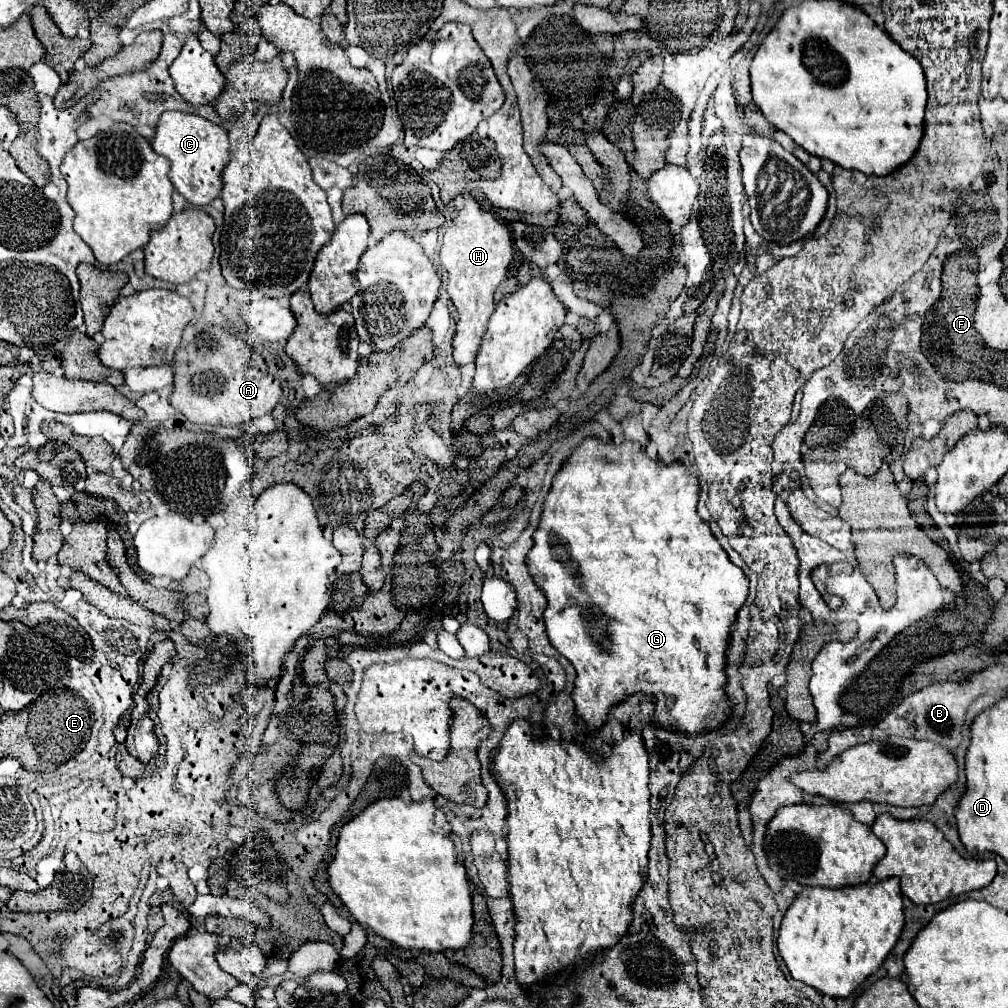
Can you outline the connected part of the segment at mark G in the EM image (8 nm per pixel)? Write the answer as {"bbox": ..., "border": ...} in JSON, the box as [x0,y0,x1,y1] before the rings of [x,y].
{"bbox":[527,439,749,737],"border":[[[587,439],[583,445],[579,445],[573,451],[573,455],[565,461],[565,465],[559,469],[559,473],[553,479],[553,487],[543,505],[539,529],[533,535],[535,545],[527,555],[527,565],[535,583],[545,591],[549,601],[545,609],[545,625],[547,625],[549,641],[563,657],[567,657],[573,663],[577,671],[575,689],[573,689],[575,711],[589,725],[589,729],[593,729],[593,737],[607,723],[609,709],[629,701],[637,693],[653,699],[655,703],[653,723],[657,727],[665,727],[677,733],[683,731],[683,733],[695,735],[695,733],[719,729],[731,717],[733,703],[729,701],[725,693],[727,647],[729,647],[731,631],[737,621],[737,611],[743,607],[749,593],[749,579],[735,563],[729,561],[727,553],[723,551],[719,541],[713,537],[709,525],[697,515],[697,501],[699,501],[699,481],[695,475],[687,471],[685,465],[681,463],[663,465],[661,461],[651,461],[645,449],[639,443],[631,443],[631,441],[615,447],[613,443],[603,443],[599,439]]]}

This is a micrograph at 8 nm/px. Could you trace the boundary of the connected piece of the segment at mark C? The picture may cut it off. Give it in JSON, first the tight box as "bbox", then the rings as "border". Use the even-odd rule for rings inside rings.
{"bbox":[151,111,229,207],"border":[[[167,111],[161,115],[157,133],[151,141],[155,153],[171,161],[171,183],[193,205],[203,207],[221,193],[221,171],[229,163],[229,139],[227,131],[199,115],[187,115],[181,111]]]}

